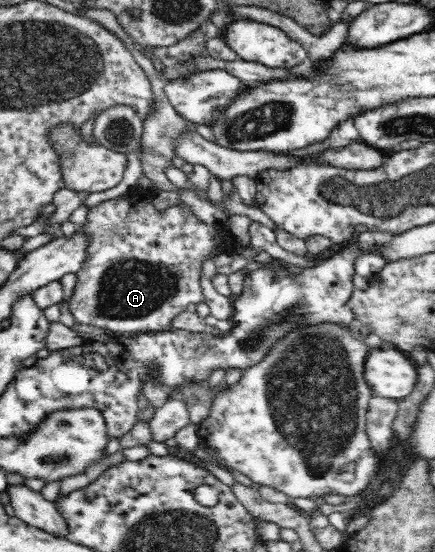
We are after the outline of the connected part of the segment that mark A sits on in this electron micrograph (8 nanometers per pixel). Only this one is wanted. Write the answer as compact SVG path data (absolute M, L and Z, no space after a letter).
M132 188L126 195L126 197L118 197L117 199L101 202L96 206L92 206L88 209L88 221L83 226L84 232L90 236L90 245L88 245L88 259L84 261L81 268L77 271L77 279L70 299L67 301L67 308L70 310L72 317L76 320L76 323L80 325L86 325L86 327L94 327L94 329L102 329L104 333L107 333L111 337L119 337L122 334L135 334L136 332L155 332L172 330L171 321L179 313L186 312L186 307L190 303L202 303L204 296L199 284L199 277L202 273L202 264L206 258L212 258L215 255L224 252L235 252L235 239L232 238L227 231L225 231L224 224L206 225L192 214L185 204L187 211L181 210L176 206L168 207L164 213L158 213L152 205L154 191L146 188Z

